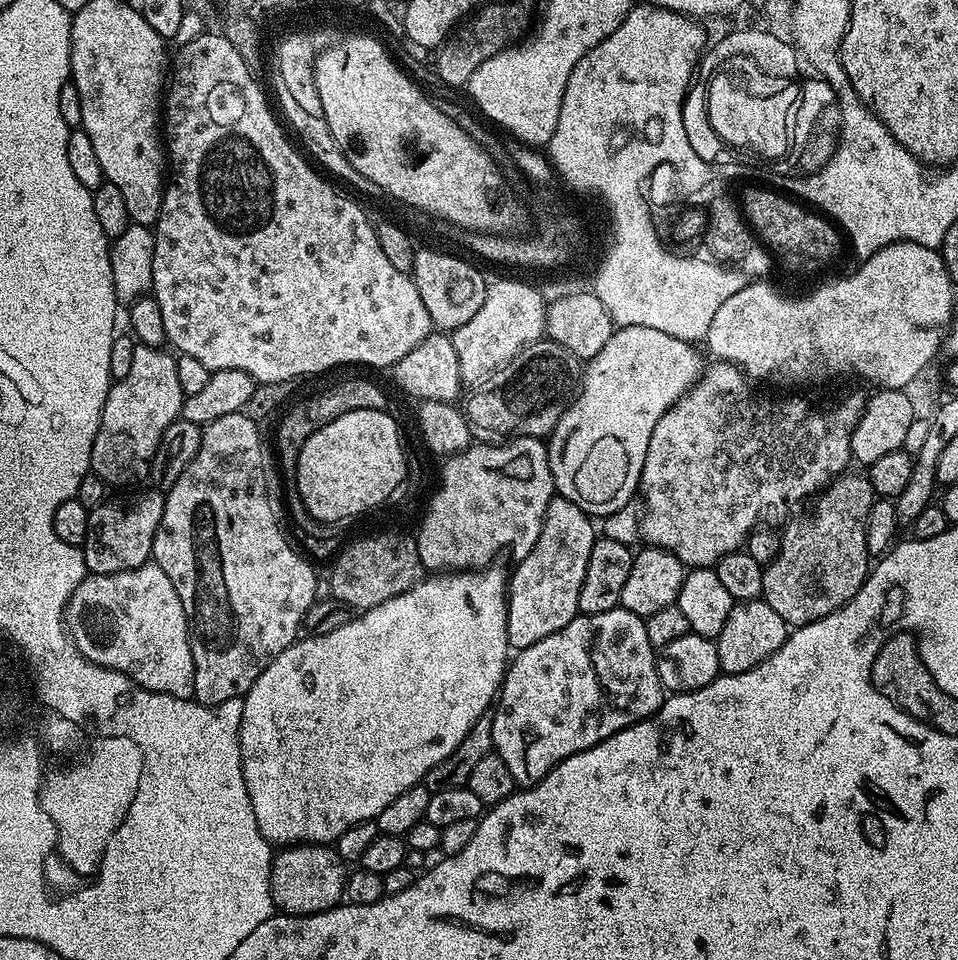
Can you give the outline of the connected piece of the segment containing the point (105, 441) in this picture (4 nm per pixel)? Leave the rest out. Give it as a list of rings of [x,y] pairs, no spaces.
[[[137,343],[126,378],[115,381],[108,389],[90,465],[91,471],[102,478],[105,485],[124,488],[139,480],[147,481],[156,447],[160,445],[166,426],[181,419],[185,394],[178,382],[176,356],[164,350],[155,344]]]

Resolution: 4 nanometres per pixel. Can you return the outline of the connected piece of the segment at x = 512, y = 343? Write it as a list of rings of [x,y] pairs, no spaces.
[[[500,280],[489,283],[486,302],[482,302],[478,314],[466,322],[466,326],[458,326],[451,333],[454,354],[458,354],[458,374],[460,375],[461,385],[479,386],[488,379],[489,375],[501,368],[504,364],[509,364],[515,356],[524,348],[529,348],[537,340],[545,335],[546,314],[548,304],[544,296],[532,284],[527,284],[524,280]]]

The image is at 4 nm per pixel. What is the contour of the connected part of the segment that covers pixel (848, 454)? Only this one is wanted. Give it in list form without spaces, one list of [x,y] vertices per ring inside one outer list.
[[[709,363],[701,372],[695,386],[689,388],[685,396],[678,398],[678,402],[674,402],[674,406],[670,406],[670,410],[666,410],[662,418],[658,418],[658,426],[654,426],[654,434],[650,434],[650,446],[646,450],[646,462],[642,466],[640,475],[639,491],[642,496],[644,492],[640,534],[645,545],[674,554],[689,569],[711,568],[726,554],[741,551],[749,534],[761,526],[777,526],[776,524],[782,523],[788,516],[788,504],[796,504],[807,496],[815,497],[853,463],[851,434],[864,409],[866,401],[864,396],[848,396],[833,408],[811,408],[800,394],[792,394],[796,396],[788,396],[785,400],[771,400],[768,396],[755,396],[751,387],[753,388],[753,385],[748,377],[732,364]]]

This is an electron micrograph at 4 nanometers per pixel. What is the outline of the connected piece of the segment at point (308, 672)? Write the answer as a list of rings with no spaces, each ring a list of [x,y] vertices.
[[[489,566],[479,570],[461,570],[458,572],[441,572],[425,575],[413,588],[382,602],[373,608],[365,608],[353,615],[338,630],[330,630],[330,634],[308,636],[297,639],[290,645],[250,686],[250,690],[242,697],[242,722],[240,723],[240,753],[242,754],[242,774],[244,775],[244,794],[250,798],[250,806],[254,806],[254,818],[258,822],[258,830],[273,845],[291,846],[293,844],[326,844],[331,845],[350,826],[358,826],[358,822],[375,820],[398,794],[407,788],[421,783],[424,776],[442,758],[454,754],[458,742],[470,734],[470,726],[478,722],[493,707],[504,683],[504,673],[510,663],[510,645],[506,634],[506,614],[508,613],[508,576],[497,566]]]

